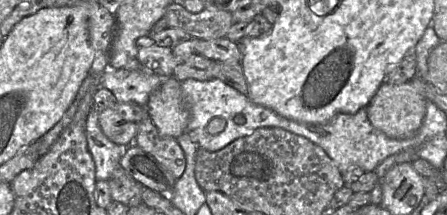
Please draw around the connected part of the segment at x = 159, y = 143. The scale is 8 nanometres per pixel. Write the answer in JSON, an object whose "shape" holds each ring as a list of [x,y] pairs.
{"shape":[[[133,104],[137,114],[138,131],[134,144],[152,155],[175,180],[185,170],[185,156],[176,138],[159,133],[147,107]]]}

